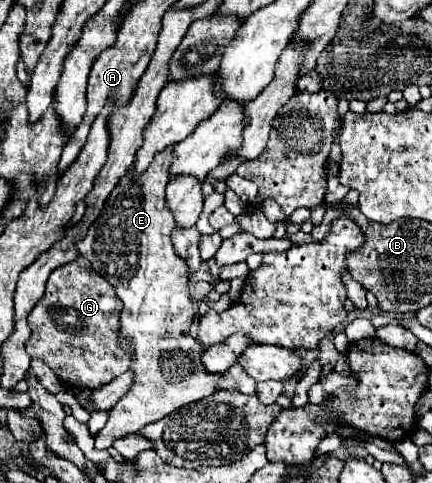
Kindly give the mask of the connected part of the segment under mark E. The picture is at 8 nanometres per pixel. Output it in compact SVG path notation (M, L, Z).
M172 147L158 153L152 159L150 167L140 177L132 177L132 173L128 171L124 179L108 195L104 209L98 215L98 219L90 225L88 235L76 243L80 255L92 263L94 271L100 273L104 279L108 279L110 285L116 287L116 293L124 303L120 311L120 343L132 345L130 371L134 373L134 383L130 391L108 411L108 421L104 429L96 433L96 439L94 439L96 449L110 449L118 437L124 437L128 433L140 433L146 425L160 421L172 411L192 401L210 397L216 391L218 379L220 379L220 375L210 375L204 371L200 363L200 353L204 347L188 333L196 315L194 303L188 293L188 267L172 247L170 233L174 229L174 217L166 207L166 199L164 199L164 189L170 181L168 177L170 149Z

